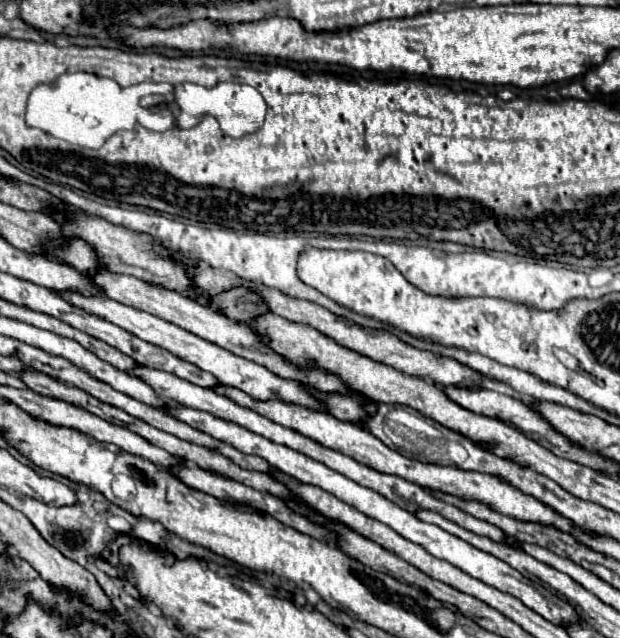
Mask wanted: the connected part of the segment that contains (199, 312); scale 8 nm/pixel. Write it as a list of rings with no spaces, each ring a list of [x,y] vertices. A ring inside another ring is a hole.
[[[100,267],[94,275],[88,275],[90,281],[110,299],[118,301],[118,303],[124,303],[124,305],[130,305],[134,309],[140,309],[140,311],[146,311],[146,313],[152,313],[164,321],[170,321],[238,357],[244,357],[248,361],[254,361],[262,367],[266,367],[268,371],[280,375],[280,377],[286,377],[286,379],[294,379],[294,381],[302,381],[302,383],[310,383],[322,391],[348,391],[348,387],[334,375],[326,375],[322,371],[300,371],[296,367],[292,367],[290,363],[282,361],[282,357],[278,357],[272,349],[266,349],[266,345],[262,345],[258,341],[258,337],[254,337],[254,333],[250,333],[250,327],[244,325],[244,323],[238,323],[238,321],[232,321],[228,319],[226,315],[222,313],[216,313],[208,307],[202,307],[194,301],[190,301],[188,297],[176,293],[176,291],[170,291],[170,289],[154,289],[154,285],[146,285],[144,281],[136,279],[136,277],[130,277],[130,275],[120,275],[120,273],[110,273],[108,269]]]

